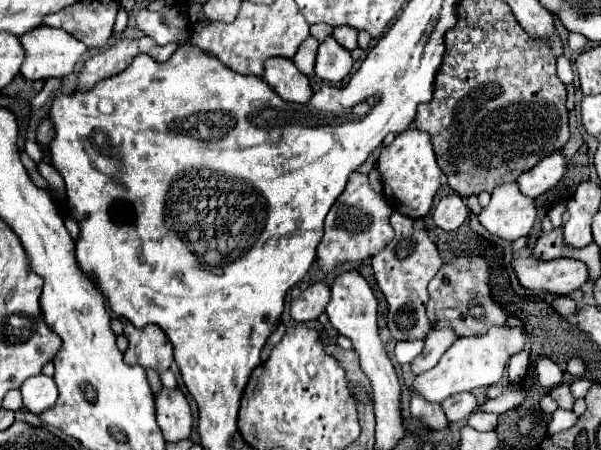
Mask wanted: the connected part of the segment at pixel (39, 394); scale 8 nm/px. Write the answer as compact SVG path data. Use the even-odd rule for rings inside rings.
M34 375L28 377L22 385L20 385L20 393L22 393L22 401L28 407L28 411L32 411L34 415L42 413L44 409L52 407L56 403L58 397L58 389L52 377L46 375Z

